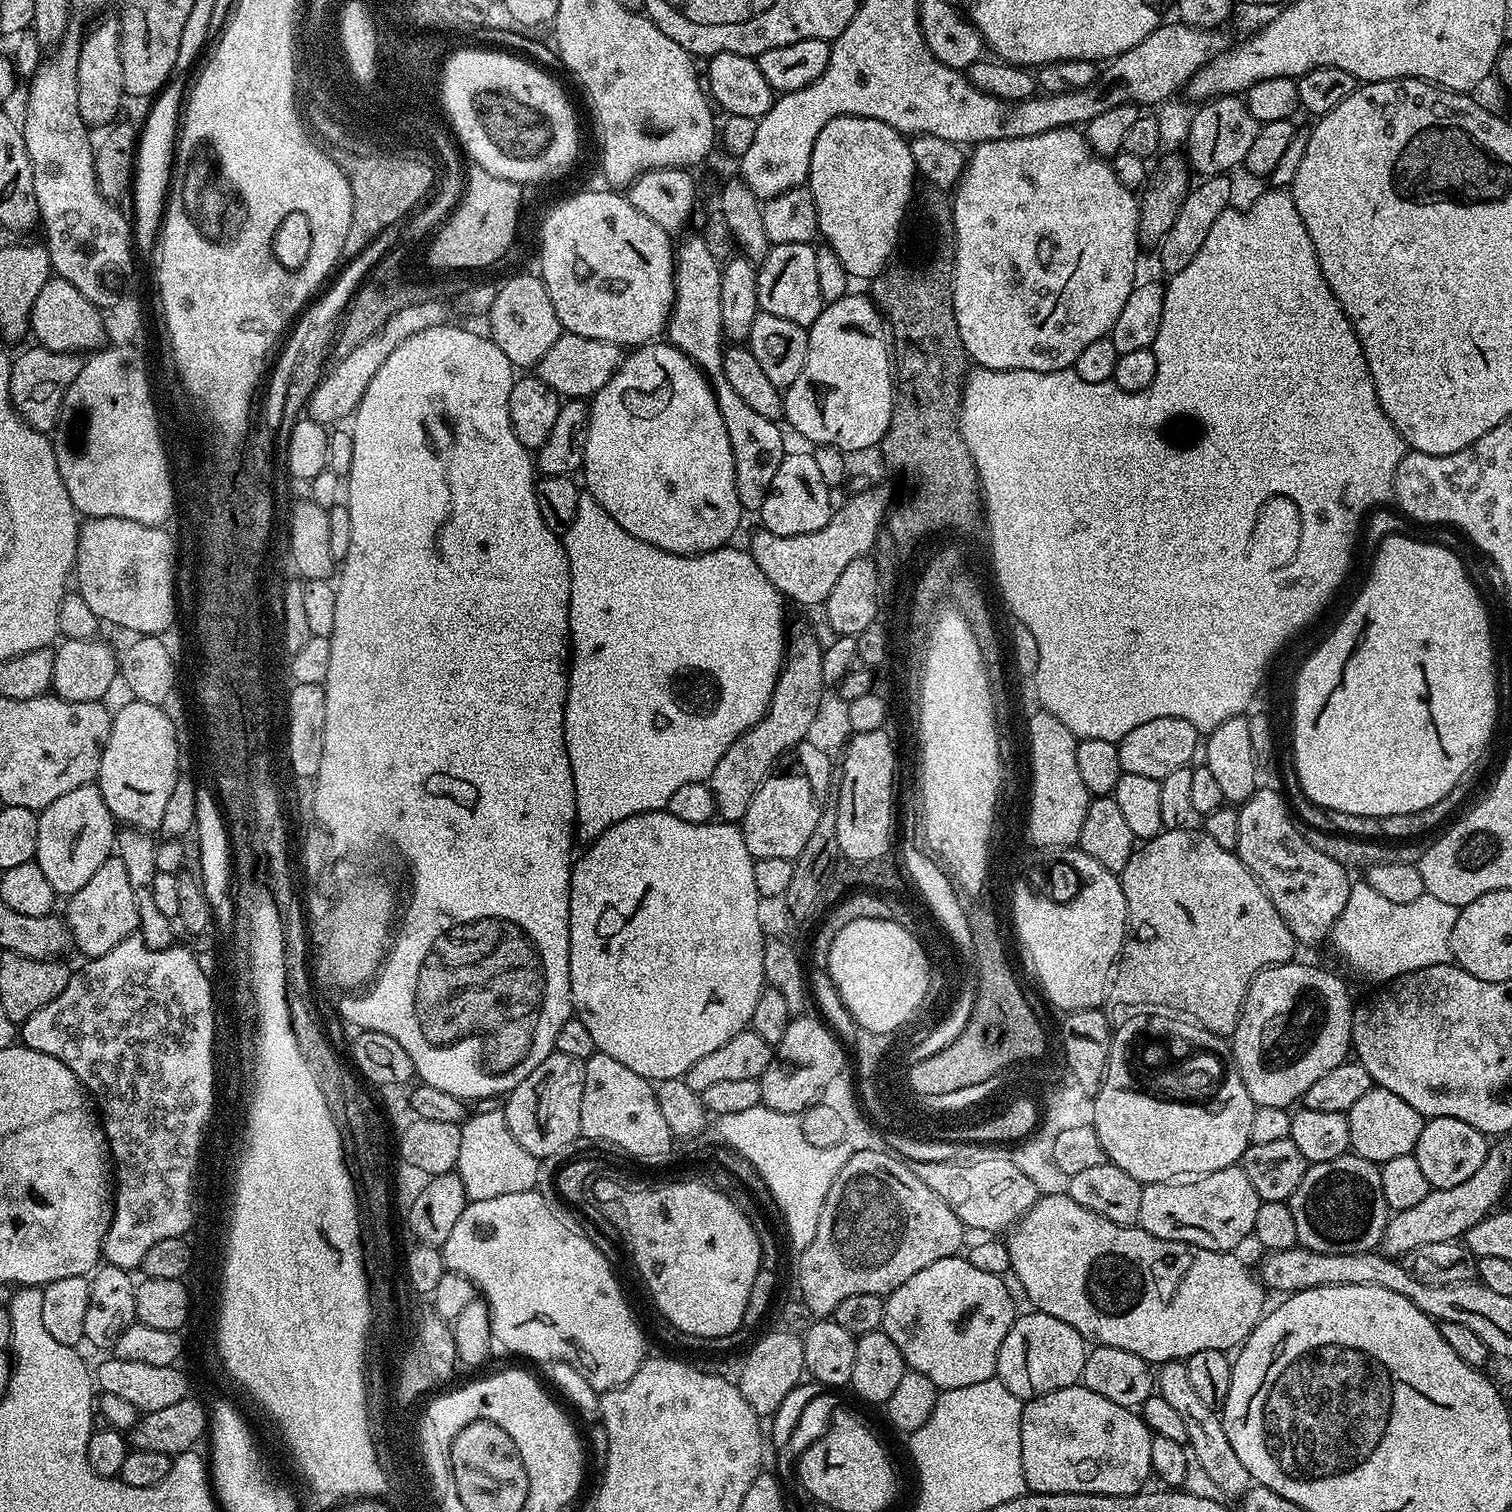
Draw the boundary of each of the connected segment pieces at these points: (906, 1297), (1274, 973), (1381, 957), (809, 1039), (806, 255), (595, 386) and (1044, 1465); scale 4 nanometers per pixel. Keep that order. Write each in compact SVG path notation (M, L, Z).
M963 1255L938 1258L938 1262L930 1262L926 1270L918 1270L914 1278L902 1282L902 1286L888 1293L884 1302L882 1330L890 1342L898 1346L905 1365L913 1372L926 1374L937 1390L986 1382L996 1376L998 1350L1018 1315L1004 1282L1004 1276L985 1274L983 1270L978 1270L978 1266L970 1266Z
M1296 963L1273 964L1256 975L1244 999L1238 1026L1230 1037L1236 1069L1256 1105L1291 1109L1295 1100L1296 1103L1303 1101L1306 1090L1310 1090L1318 1078L1345 1063L1350 1056L1354 1000L1348 997L1347 986L1324 968Z
M1366 882L1353 883L1350 890L1350 898L1346 898L1346 910L1342 910L1342 914L1338 914L1338 922L1334 922L1330 933L1330 945L1349 964L1352 968L1357 968L1362 975L1368 980L1384 980L1380 982L1391 982L1407 972L1417 972L1426 966L1438 966L1439 964L1451 964L1452 958L1452 931L1454 930L1454 922L1456 921L1457 909L1450 906L1450 902L1441 902L1439 898L1434 898L1427 894L1414 898L1414 902L1390 902L1390 898L1382 898L1382 894L1378 894L1378 890L1374 890Z
M793 1015L789 1019L782 1042L775 1045L772 1060L760 1075L760 1103L770 1110L803 1113L823 1097L824 1088L830 1087L844 1068L845 1045L823 1019L813 1016Z
M790 242L771 245L764 259L759 261L756 285L761 312L786 318L786 322L794 322L806 330L811 328L826 303L818 290L818 262L816 248L812 244Z
M564 332L535 364L534 375L561 398L591 398L612 377L624 358L625 353L619 344Z
M1083 1383L1071 1384L1069 1388L1054 1390L1045 1396L1035 1396L1027 1401L1022 1410L1022 1470L1024 1483L1034 1492L1077 1492L1078 1494L1102 1494L1103 1496L1132 1496L1145 1487L1144 1484L1152 1476L1150 1462L1150 1442L1153 1432L1148 1428L1143 1415L1139 1411L1118 1406L1118 1402L1110 1402L1110 1398L1102 1398L1102 1394L1094 1394L1094 1390L1085 1388Z

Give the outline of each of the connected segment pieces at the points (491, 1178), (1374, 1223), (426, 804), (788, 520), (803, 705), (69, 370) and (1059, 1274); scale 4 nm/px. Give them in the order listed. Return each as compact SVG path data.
M501 1109L486 1110L474 1116L469 1115L460 1127L462 1134L461 1149L458 1150L456 1172L463 1182L469 1201L486 1201L505 1194L526 1193L534 1190L539 1159L518 1145L517 1139L510 1134L505 1114Z
M1355 1154L1309 1164L1306 1174L1302 1174L1302 1182L1298 1182L1298 1190L1294 1190L1286 1203L1294 1214L1294 1226L1298 1226L1299 1247L1322 1254L1358 1254L1379 1249L1384 1239L1384 1228L1390 1219L1386 1194L1382 1194L1380 1165Z
M449 322L449 323L446 323L446 324L439 324L439 325L438 325L438 326L430 326L430 330L422 330L422 334L414 334L414 335L413 335L413 336L411 336L411 337L410 337L410 338L406 338L406 342L402 342L402 346L398 346L398 350L394 350L394 354L390 354L390 358L386 358L386 362L382 362L382 370L378 370L378 374L374 374L374 378L373 378L373 379L372 379L372 381L371 381L371 382L370 382L370 386L366 386L366 390L365 390L365 391L364 391L364 397L363 397L363 398L362 398L362 399L361 399L361 400L360 400L360 405L358 405L358 406L357 406L357 407L356 407L356 410L355 410L355 413L354 413L354 415L353 415L353 416L352 416L352 417L351 417L351 420L350 420L350 431L351 431L351 433L352 433L352 437L353 437L353 438L354 438L354 463L353 463L353 464L352 464L352 465L350 465L350 470L349 470L349 471L348 471L348 474L347 474L347 477L346 477L346 503L347 503L347 506L348 506L348 513L349 513L349 514L350 514L350 550L346 550L346 558L345 558L345 559L344 559L344 561L343 561L343 562L342 562L342 563L341 563L341 564L340 564L340 565L339 565L339 568L338 568L338 577L339 577L339 576L340 576L340 581L338 581L338 582L337 582L337 581L335 581L335 584L334 584L334 587L335 587L335 589L336 589L336 597L335 597L335 598L334 598L334 614L335 614L335 615L336 615L336 628L335 628L335 630L333 630L333 631L332 631L332 634L331 634L331 636L329 636L329 637L328 637L328 641L329 641L329 642L330 642L330 671L329 671L329 672L328 672L328 673L326 673L326 678L325 678L325 679L324 679L324 682L323 682L323 686L324 686L324 693L325 693L325 694L326 694L326 722L325 722L325 723L324 723L324 737L323 737L323 738L322 738L322 766L321 766L321 767L320 767L320 769L319 769L319 770L318 770L318 774L317 774L317 775L316 775L316 777L315 777L315 778L314 778L314 779L315 779L315 783L316 783L316 792L315 792L315 794L313 794L313 804L312 804L312 807L313 807L313 809L314 809L314 815L315 815L315 814L316 814L316 815L315 815L315 819L316 819L316 820L317 820L317 821L321 821L321 822L322 822L322 823L324 823L324 824L328 824L328 828L329 828L329 830L335 830L335 831L336 831L336 832L337 832L337 833L338 833L338 834L339 834L339 835L340 835L340 836L345 836L345 837L346 837L346 838L354 838L354 839L356 839L356 840L360 840L360 844L364 844L364 840L373 840L373 838L394 838L394 842L395 842L395 843L396 843L396 844L397 844L397 845L398 845L398 846L402 846L402 854L407 854L407 856L408 856L408 857L409 857L409 858L410 858L410 895L409 895L409 898L408 898L408 906L407 906L407 908L405 908L405 909L403 909L403 912L402 912L402 923L401 923L401 924L400 924L400 926L401 926L401 928L402 928L402 939L400 939L400 942L399 942L399 943L397 943L397 944L394 944L394 954L393 954L393 956L392 956L392 961L390 961L390 962L386 962L386 963L385 963L385 964L386 964L386 970L384 970L384 971L383 971L383 973L384 973L384 976L383 976L383 978L380 978L380 980L378 980L378 981L374 981L374 982L372 982L372 983L371 983L371 984L370 984L370 987L369 987L369 988L368 988L368 989L367 989L367 991L365 991L365 992L364 992L364 993L363 993L363 994L352 994L352 995L354 995L354 996L352 996L352 997L350 997L350 998L349 998L349 1000L348 1000L348 1001L346 1001L346 1002L345 1002L345 1004L344 1004L344 1005L342 1005L342 1006L341 1006L341 1008L340 1008L340 1012L341 1012L341 1014L342 1014L342 1015L344 1015L344 1016L345 1016L345 1018L346 1018L346 1019L348 1019L348 1020L349 1020L349 1022L350 1022L350 1023L352 1023L352 1024L357 1024L357 1026L356 1026L356 1028L357 1028L357 1029L360 1029L360 1030L366 1030L366 1031L378 1031L378 1032L379 1032L379 1033L380 1033L380 1034L386 1034L386 1035L390 1035L390 1036L391 1036L391 1037L392 1037L392 1038L394 1038L394 1041L395 1041L395 1042L398 1042L398 1044L399 1044L399 1045L400 1045L400 1046L402 1046L402 1048L403 1048L403 1050L406 1050L406 1053L408 1053L408 1054L409 1054L409 1056L410 1056L410 1062L412 1062L412 1063L413 1063L413 1070L414 1070L414 1072L415 1072L415 1075L416 1075L416 1076L417 1076L417 1077L419 1077L419 1079L420 1079L420 1080L421 1080L421 1081L423 1081L423 1083L425 1083L425 1084L429 1084L429 1085L430 1085L430 1086L438 1086L438 1090L446 1090L446 1094L454 1094L454 1095L455 1095L455 1096L457 1096L457 1097L458 1097L458 1098L459 1098L459 1100L462 1100L462 1101L465 1101L465 1102L471 1102L471 1100L484 1100L484 1099L486 1099L486 1098L487 1098L487 1096L500 1096L500 1095L501 1095L501 1096L500 1096L500 1097L503 1097L503 1096L504 1096L504 1095L505 1095L505 1094L507 1094L507 1093L509 1093L509 1092L511 1092L511 1091L512 1091L512 1088L513 1088L513 1087L514 1087L514 1086L518 1086L518 1082L522 1082L522 1078L526 1078L526 1074L530 1074L530 1070L534 1070L534 1069L536 1069L536 1067L538 1067L538 1066L542 1066L542 1062L546 1062L546 1058L547 1058L547 1057L548 1057L548 1056L549 1056L549 1054L551 1054L551 1052L553 1052L553 1050L554 1050L554 1049L555 1049L555 1047L556 1047L556 1039L557 1039L557 1038L558 1038L558 1030L562 1030L562 1026L563 1026L563 1025L564 1025L564 1024L565 1024L565 1023L566 1023L566 1022L567 1022L567 1021L568 1021L568 1020L571 1020L571 1019L573 1019L573 1016L574 1016L574 1009L573 1009L573 1006L572 1006L572 991L571 991L571 990L570 990L570 882L571 882L571 881L572 881L572 865L573 865L573 863L574 863L574 852L573 852L573 856L572 856L572 832L573 832L573 836L574 836L574 825L575 825L575 822L576 822L576 795L575 795L575 794L574 794L574 778L573 778L573 777L572 777L572 771L571 771L571 770L570 770L570 758L569 758L569 757L568 757L568 755L567 755L567 754L566 754L566 742L565 742L565 741L564 741L564 703L565 703L565 702L566 702L566 694L567 694L567 693L568 693L568 670L569 670L569 667L570 667L570 637L569 637L569 635L568 635L568 607L569 607L569 606L570 606L570 566L569 566L569 565L568 565L568 559L567 559L567 558L566 558L566 550L565 550L565 549L564 549L564 545L563 545L563 543L562 543L562 540L561 540L561 537L560 537L560 536L559 536L559 535L557 535L557 533L554 533L554 532L552 532L552 531L551 531L551 530L550 530L550 526L546 526L546 522L542 522L542 514L538 514L538 502L537 502L537 501L536 501L536 480L535 480L535 479L534 479L534 456L533 456L533 453L532 453L532 452L531 452L531 451L529 451L529 449L526 449L526 448L524 448L524 447L523 447L523 446L522 446L522 442L518 442L518 438L517 438L517 437L516 437L516 435L515 435L515 434L514 434L514 426L513 426L513 425L512 425L512 423L511 423L511 422L510 422L510 410L509 410L509 409L508 409L508 407L509 407L509 406L510 406L510 390L511 390L511 389L512 389L512 381L513 381L513 379L514 379L514 367L513 367L513 364L512 364L512 362L511 362L511 360L509 360L509 358L506 358L506 354L504 354L504 353L503 353L503 352L502 352L502 350L500 350L500 349L499 349L499 348L498 348L498 346L497 346L497 345L496 345L496 344L495 344L495 342L494 342L494 341L493 341L493 340L492 340L492 339L491 339L491 338L489 338L489 337L488 337L488 336L487 336L487 335L484 335L484 334L483 334L483 336L479 336L479 334L478 334L478 333L476 333L476 332L467 332L467 330L466 330L466 329L464 329L464 328L455 328L455 326L454 326L454 324L455 324L455 323L452 323L452 322Z
M789 451L782 458L782 466L778 466L778 474L774 474L774 482L770 482L766 502L762 502L758 513L758 519L764 523L761 524L763 531L793 536L822 530L834 511L832 496L828 492L831 492L830 486L822 478L812 452Z
M796 628L787 633L786 651L784 654L784 667L780 670L780 676L776 680L776 685L770 698L770 706L766 714L754 725L748 728L743 734L735 740L718 758L711 776L706 783L712 790L712 797L716 803L716 816L724 822L743 821L746 810L750 810L750 802L754 802L754 794L762 787L765 780L773 775L776 759L784 751L795 749L797 746L805 743L810 736L810 722L814 719L814 714L818 711L819 703L826 697L826 685L822 674L823 651L822 644L816 641L816 636L812 632L807 632L804 628Z
M31 347L12 360L10 398L20 419L25 420L34 430L48 434L55 429L62 398L70 382L78 378L78 370L82 370L84 360L75 352L55 352L49 348Z
M1066 1194L1041 1195L1037 1199L1036 1205L1007 1233L1006 1243L1010 1250L1011 1275L1016 1276L1017 1282L1024 1287L1024 1292L1028 1295L1029 1302L1032 1303L1029 1305L1035 1311L1045 1312L1050 1314L1050 1318L1058 1318L1062 1322L1074 1326L1074 1330L1078 1330L1078 1334L1082 1334L1085 1341L1091 1342L1093 1345L1101 1348L1114 1346L1118 1350L1130 1350L1130 1354L1138 1354L1138 1358L1142 1358L1146 1363L1153 1366L1167 1364L1169 1360L1187 1361L1189 1356L1198 1354L1198 1350L1228 1352L1229 1350L1239 1349L1240 1345L1254 1331L1257 1322L1266 1315L1266 1307L1264 1308L1265 1285L1261 1283L1253 1269L1251 1272L1236 1257L1237 1253L1235 1251L1215 1252L1214 1250L1199 1248L1193 1244L1163 1240L1154 1234L1150 1234L1145 1228L1110 1222L1110 1218L1106 1218L1094 1210L1086 1210L1086 1206L1078 1206L1078 1202L1074 1202L1074 1198L1070 1198Z

